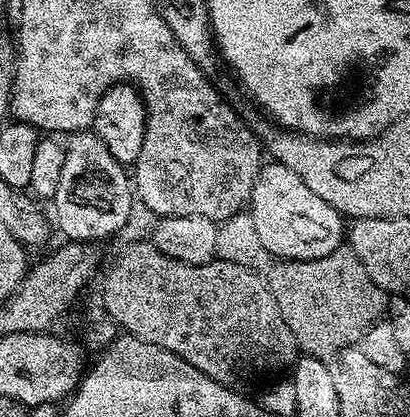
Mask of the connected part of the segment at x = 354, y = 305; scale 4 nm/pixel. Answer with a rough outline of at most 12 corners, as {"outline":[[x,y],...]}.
{"outline":[[252,214],[217,255],[263,273],[298,348],[326,361],[387,307],[352,253],[271,256]]}

